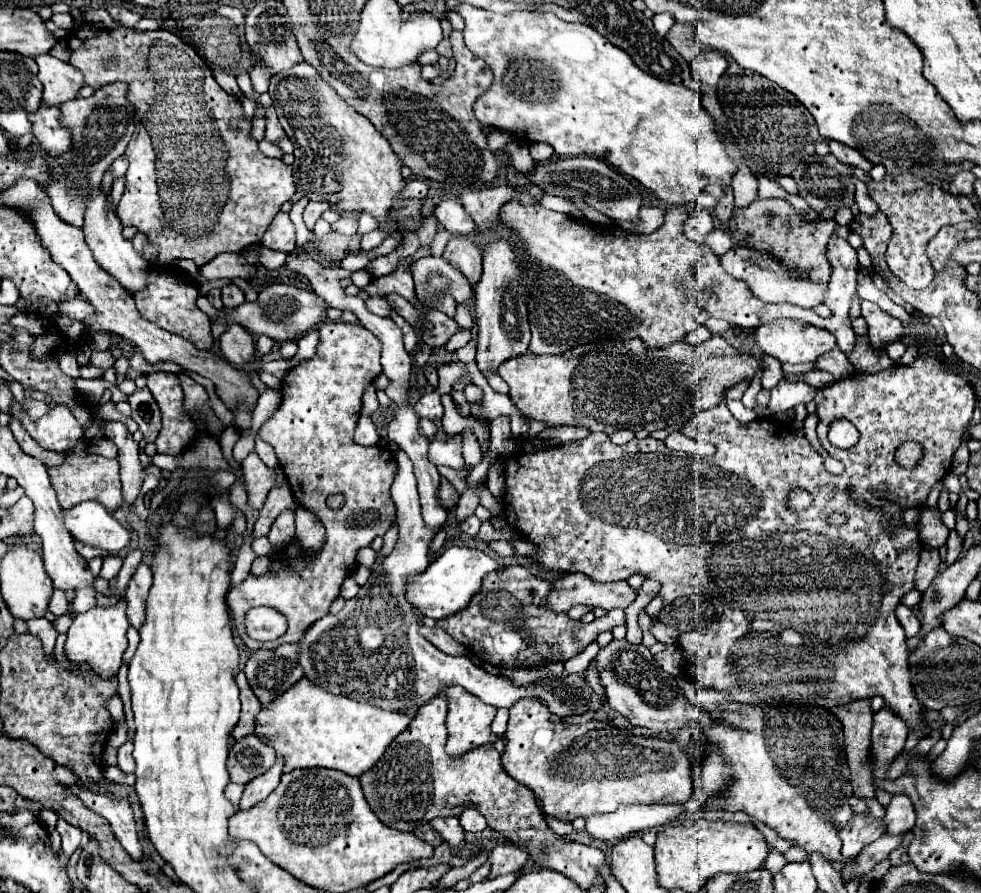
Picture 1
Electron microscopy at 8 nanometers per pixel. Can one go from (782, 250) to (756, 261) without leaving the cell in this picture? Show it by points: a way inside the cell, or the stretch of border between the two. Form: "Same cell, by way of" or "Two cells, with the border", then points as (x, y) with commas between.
Two cells, with the border (735, 244), (754, 248), (756, 251), (764, 252), (766, 255), (771, 255), (774, 259), (780, 260), (781, 264), (790, 270), (794, 278), (827, 285)

